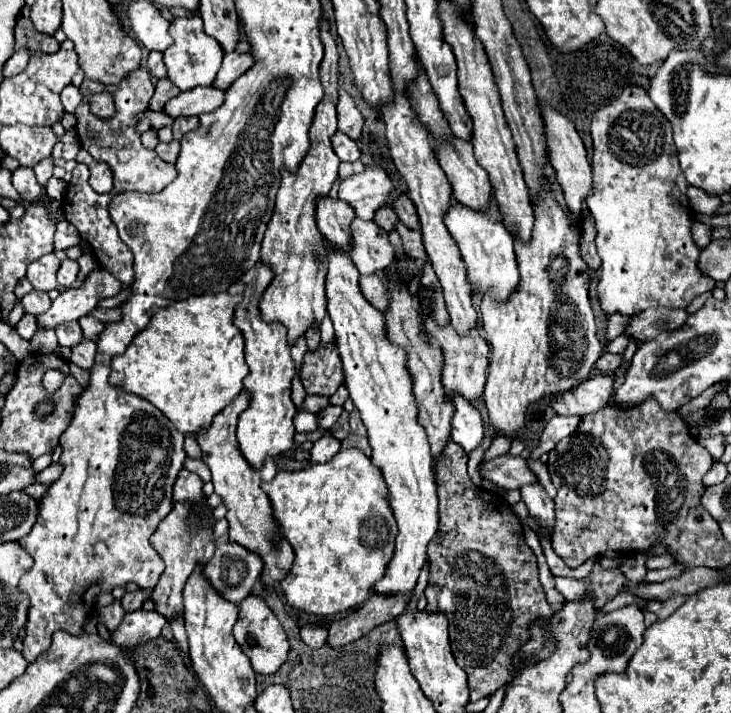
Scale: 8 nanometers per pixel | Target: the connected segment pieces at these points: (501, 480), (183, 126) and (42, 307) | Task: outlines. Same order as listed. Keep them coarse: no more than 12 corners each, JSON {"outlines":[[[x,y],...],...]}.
{"outlines":[[[501,455],[483,465],[497,487],[537,485],[523,457]],[[177,117],[173,137],[179,141],[197,127],[197,117]],[[31,291],[21,299],[25,313],[41,315],[51,307],[49,295]]]}

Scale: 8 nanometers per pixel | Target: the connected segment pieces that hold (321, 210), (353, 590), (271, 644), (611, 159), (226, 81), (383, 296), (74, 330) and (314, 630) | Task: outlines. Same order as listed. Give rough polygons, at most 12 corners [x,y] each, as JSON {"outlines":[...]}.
{"outlines":[[[331,197],[317,201],[317,227],[347,251],[355,211]],[[355,447],[263,483],[295,551],[287,603],[367,601],[395,553],[387,483]],[[257,595],[239,603],[233,635],[251,667],[275,673],[287,635]],[[639,85],[591,119],[607,315],[715,281],[671,125]],[[227,53],[223,57],[215,89],[229,89],[251,65],[251,55]],[[377,275],[359,279],[363,297],[379,311],[387,287]],[[67,321],[55,329],[59,345],[73,347],[81,341],[79,321]],[[317,625],[299,629],[301,641],[319,649],[327,641],[327,629]]]}

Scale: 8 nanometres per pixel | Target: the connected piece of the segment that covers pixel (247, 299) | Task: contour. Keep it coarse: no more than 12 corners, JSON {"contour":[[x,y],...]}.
{"contour":[[251,267],[233,323],[249,407],[237,441],[253,469],[293,449],[287,329],[259,317],[271,271]]}

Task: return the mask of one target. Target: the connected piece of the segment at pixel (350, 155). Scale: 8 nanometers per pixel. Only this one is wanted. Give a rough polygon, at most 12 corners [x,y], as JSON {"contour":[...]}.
{"contour":[[337,131],[331,137],[341,161],[357,161],[359,147],[351,137]]}

